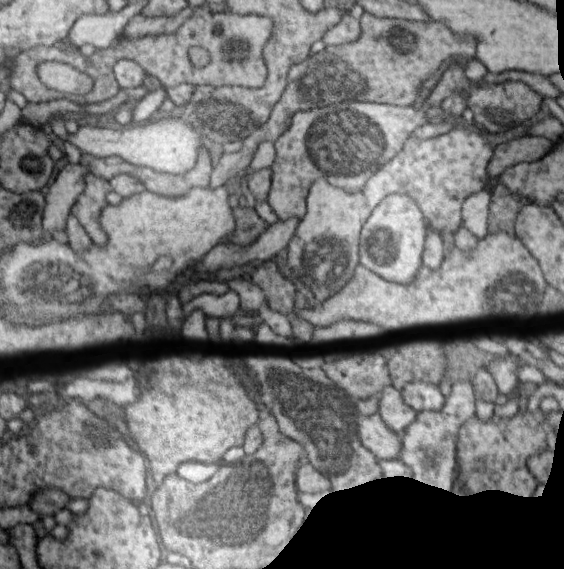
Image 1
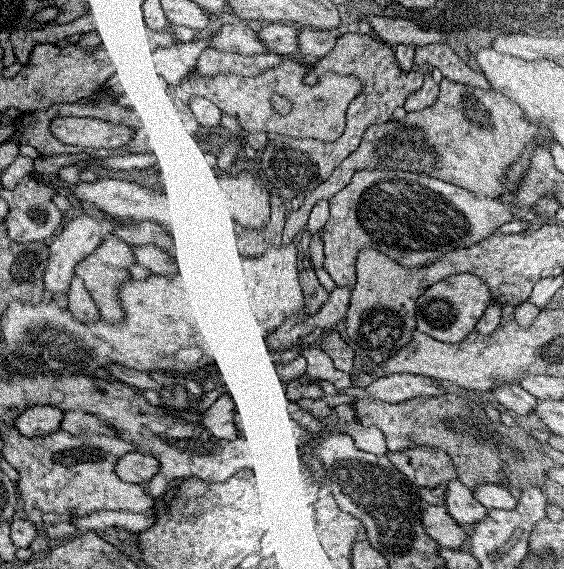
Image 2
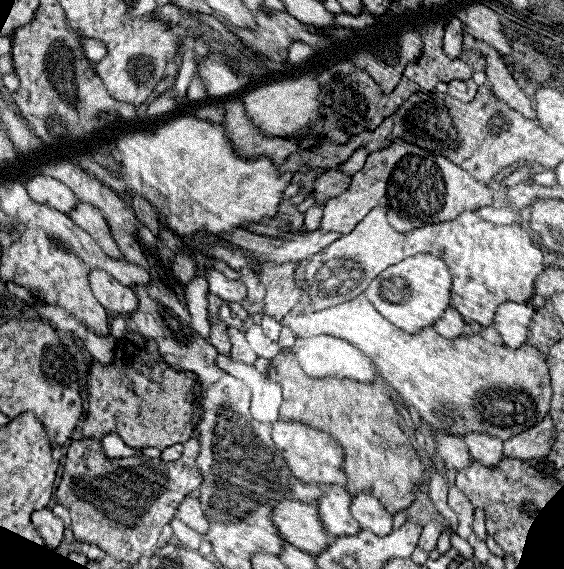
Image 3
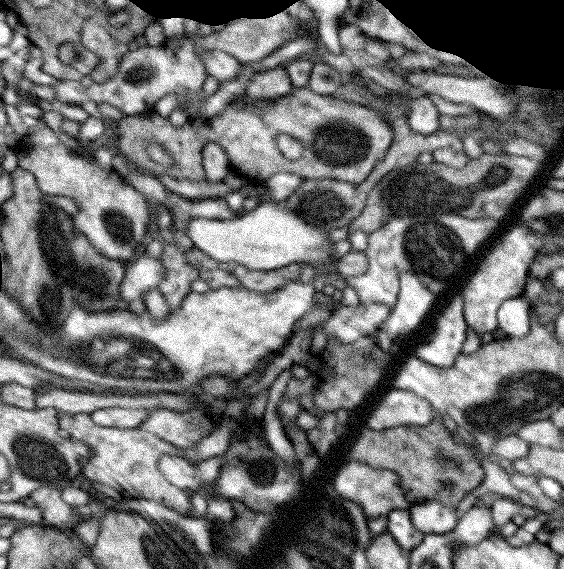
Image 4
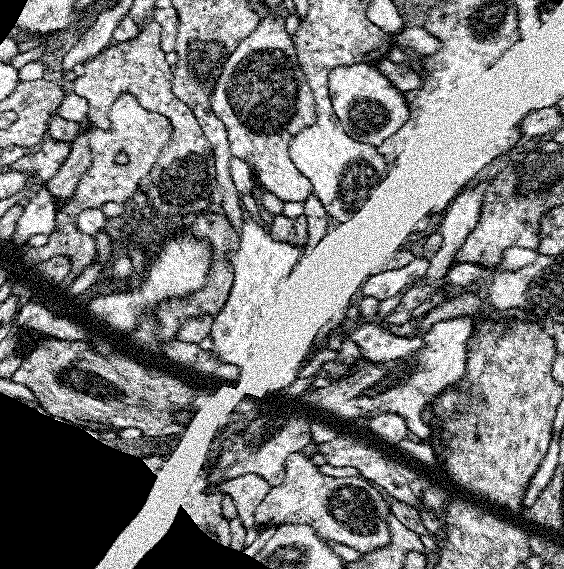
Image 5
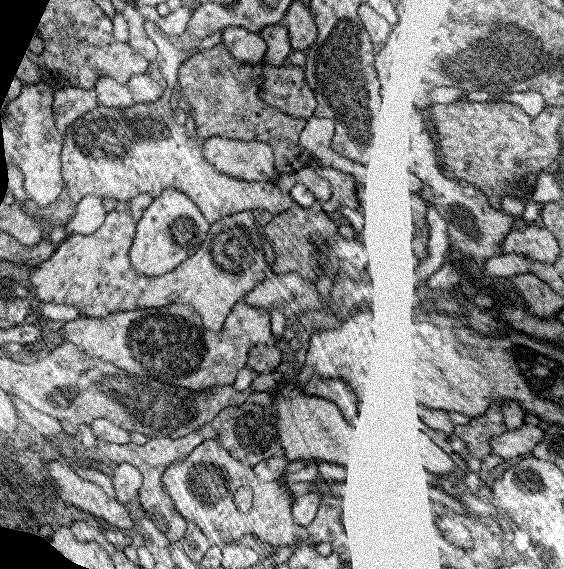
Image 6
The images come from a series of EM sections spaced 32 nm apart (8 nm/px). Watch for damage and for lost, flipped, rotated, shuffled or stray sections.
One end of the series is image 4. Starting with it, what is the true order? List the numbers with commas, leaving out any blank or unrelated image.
4, 6, 3, 1, 2, 5

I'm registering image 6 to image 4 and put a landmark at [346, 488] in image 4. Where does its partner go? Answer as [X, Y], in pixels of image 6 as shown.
[308, 99]

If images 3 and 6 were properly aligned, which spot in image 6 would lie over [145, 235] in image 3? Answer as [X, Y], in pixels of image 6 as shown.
[485, 304]

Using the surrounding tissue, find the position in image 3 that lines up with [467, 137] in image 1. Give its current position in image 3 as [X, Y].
[518, 237]

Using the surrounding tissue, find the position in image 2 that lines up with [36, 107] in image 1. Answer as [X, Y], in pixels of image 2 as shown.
[49, 159]

